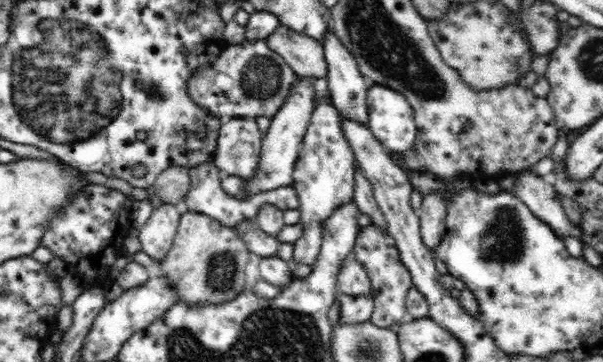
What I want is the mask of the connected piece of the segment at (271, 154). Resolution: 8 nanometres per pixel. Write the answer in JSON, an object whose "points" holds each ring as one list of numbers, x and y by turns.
{"points":[[297,75,291,84,289,95,284,104,273,114,269,129,263,136,261,149,261,164,252,179,246,181,246,195,274,190,278,187,292,187,294,184,293,168,299,156,301,142,309,125,314,107,316,92,314,78]]}

